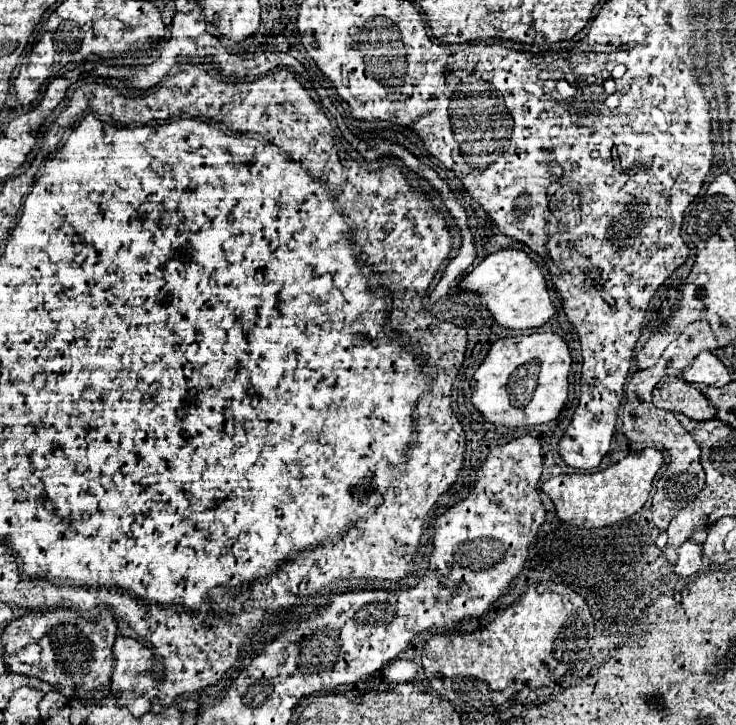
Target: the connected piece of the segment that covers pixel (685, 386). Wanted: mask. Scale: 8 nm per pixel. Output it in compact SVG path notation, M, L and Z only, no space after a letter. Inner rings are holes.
M663 379L653 389L653 403L659 409L683 413L695 421L709 421L715 417L715 407L693 385L683 379Z

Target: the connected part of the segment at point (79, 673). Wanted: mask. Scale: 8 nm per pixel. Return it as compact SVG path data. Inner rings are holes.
M55 609L47 613L29 613L11 621L3 629L1 643L7 671L39 677L53 689L59 689L67 699L101 701L111 689L115 637L117 623L109 613L103 613L95 621L85 621L75 611Z

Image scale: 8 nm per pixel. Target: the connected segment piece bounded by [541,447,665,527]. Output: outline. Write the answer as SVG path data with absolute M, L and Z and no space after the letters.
M647 447L643 451L629 453L619 463L613 463L597 473L553 475L541 485L541 491L553 499L555 511L561 521L581 527L607 527L633 515L643 507L643 503L649 497L653 479L663 465L665 465L663 453L655 447Z

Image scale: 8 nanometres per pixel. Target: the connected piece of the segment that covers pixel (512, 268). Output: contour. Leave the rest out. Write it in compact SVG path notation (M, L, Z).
M499 249L487 255L471 273L463 277L459 287L463 291L479 293L483 305L491 311L495 321L509 329L541 327L557 311L539 263L519 249Z

